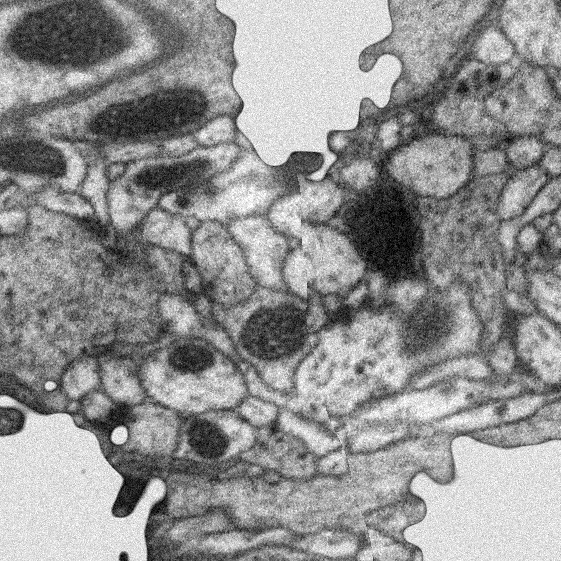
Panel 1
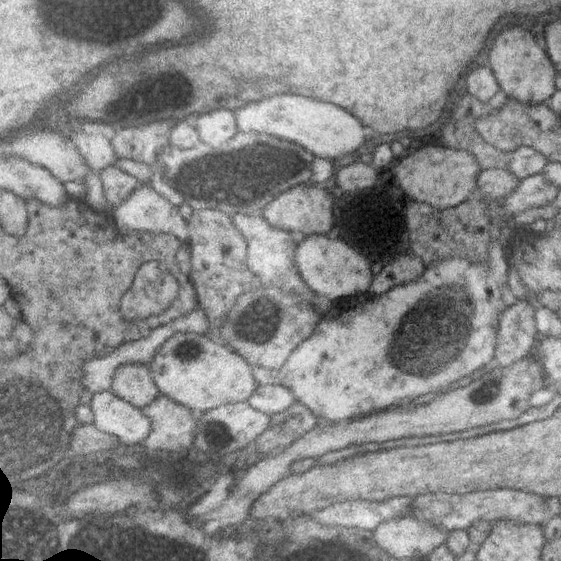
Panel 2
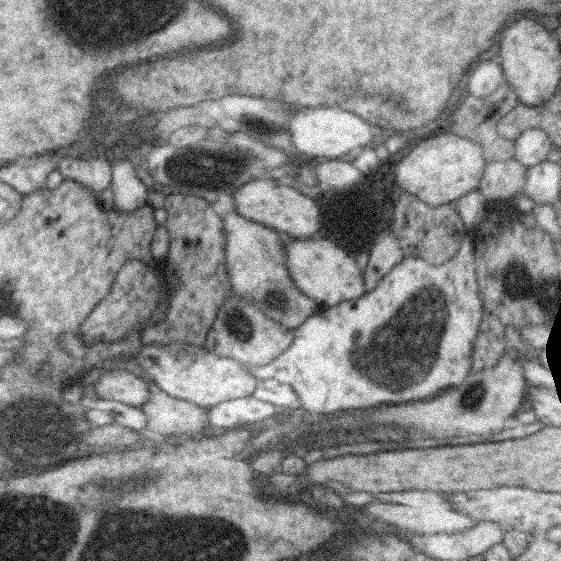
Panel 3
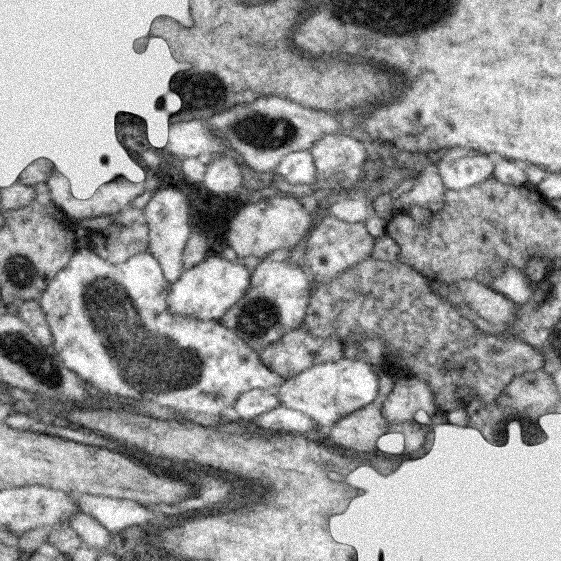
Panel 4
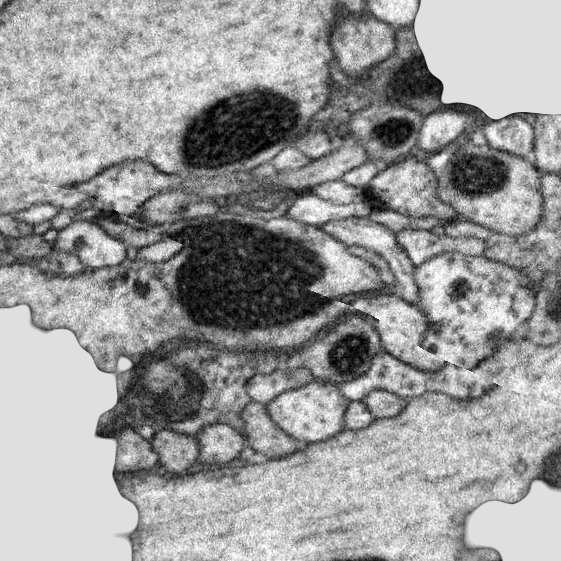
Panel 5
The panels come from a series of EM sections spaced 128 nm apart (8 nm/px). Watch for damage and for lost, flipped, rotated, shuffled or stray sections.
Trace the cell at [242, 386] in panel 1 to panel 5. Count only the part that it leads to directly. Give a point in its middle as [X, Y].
[315, 413]

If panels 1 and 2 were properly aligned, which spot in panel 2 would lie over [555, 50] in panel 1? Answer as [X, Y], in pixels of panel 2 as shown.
[539, 76]

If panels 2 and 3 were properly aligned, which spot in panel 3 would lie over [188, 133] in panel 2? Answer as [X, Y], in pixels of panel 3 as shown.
[176, 128]

